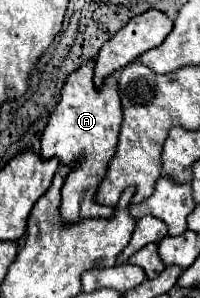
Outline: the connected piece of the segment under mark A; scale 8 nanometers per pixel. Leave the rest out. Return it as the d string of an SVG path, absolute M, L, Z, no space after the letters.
M93 61L77 69L69 75L67 83L61 91L61 101L49 117L49 123L41 135L41 151L39 155L45 159L57 157L63 165L69 165L71 171L65 177L65 185L61 189L61 219L65 225L79 223L83 219L111 219L113 207L97 205L95 191L107 173L107 165L115 155L115 143L119 139L123 113L121 101L117 93L117 79L109 75L99 89L93 85Z

